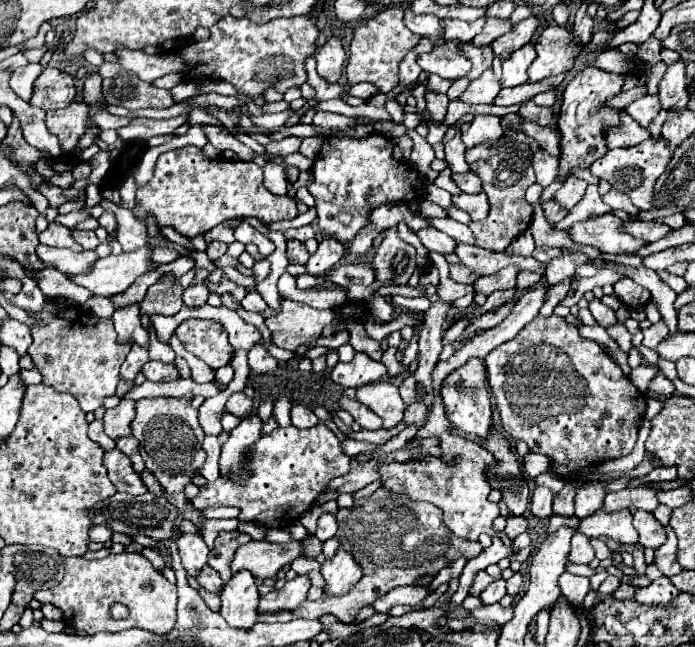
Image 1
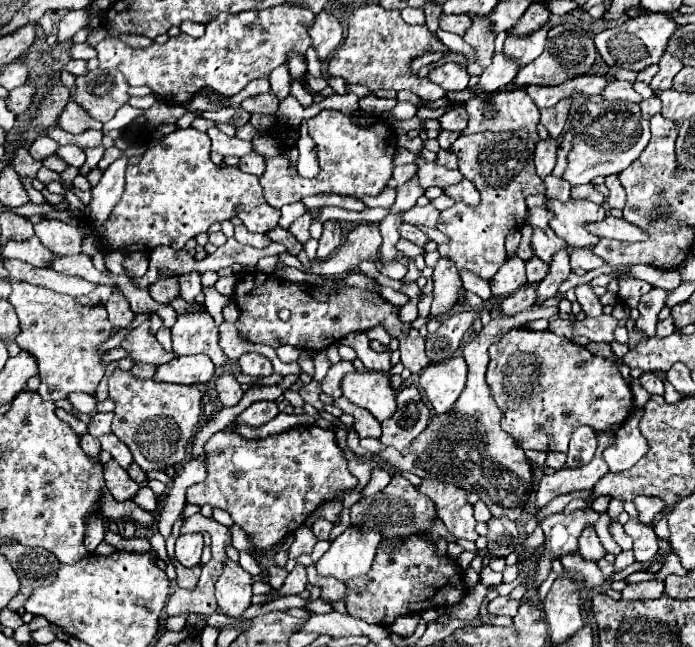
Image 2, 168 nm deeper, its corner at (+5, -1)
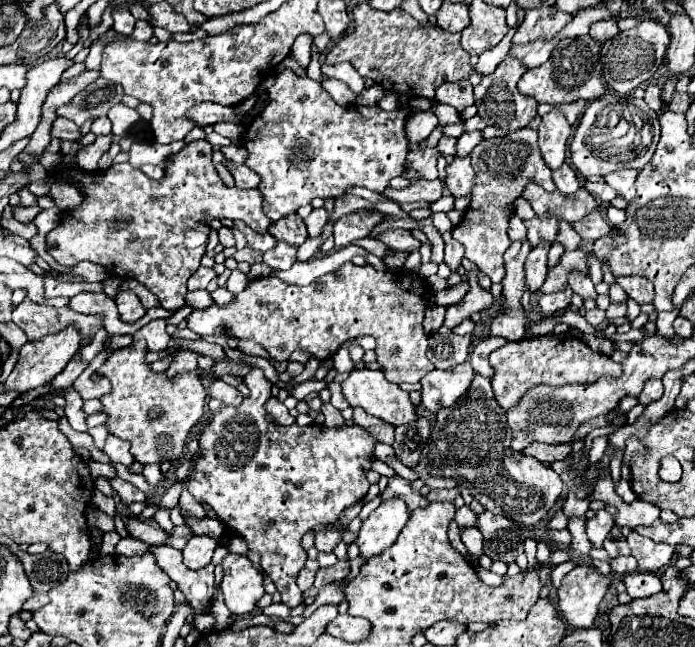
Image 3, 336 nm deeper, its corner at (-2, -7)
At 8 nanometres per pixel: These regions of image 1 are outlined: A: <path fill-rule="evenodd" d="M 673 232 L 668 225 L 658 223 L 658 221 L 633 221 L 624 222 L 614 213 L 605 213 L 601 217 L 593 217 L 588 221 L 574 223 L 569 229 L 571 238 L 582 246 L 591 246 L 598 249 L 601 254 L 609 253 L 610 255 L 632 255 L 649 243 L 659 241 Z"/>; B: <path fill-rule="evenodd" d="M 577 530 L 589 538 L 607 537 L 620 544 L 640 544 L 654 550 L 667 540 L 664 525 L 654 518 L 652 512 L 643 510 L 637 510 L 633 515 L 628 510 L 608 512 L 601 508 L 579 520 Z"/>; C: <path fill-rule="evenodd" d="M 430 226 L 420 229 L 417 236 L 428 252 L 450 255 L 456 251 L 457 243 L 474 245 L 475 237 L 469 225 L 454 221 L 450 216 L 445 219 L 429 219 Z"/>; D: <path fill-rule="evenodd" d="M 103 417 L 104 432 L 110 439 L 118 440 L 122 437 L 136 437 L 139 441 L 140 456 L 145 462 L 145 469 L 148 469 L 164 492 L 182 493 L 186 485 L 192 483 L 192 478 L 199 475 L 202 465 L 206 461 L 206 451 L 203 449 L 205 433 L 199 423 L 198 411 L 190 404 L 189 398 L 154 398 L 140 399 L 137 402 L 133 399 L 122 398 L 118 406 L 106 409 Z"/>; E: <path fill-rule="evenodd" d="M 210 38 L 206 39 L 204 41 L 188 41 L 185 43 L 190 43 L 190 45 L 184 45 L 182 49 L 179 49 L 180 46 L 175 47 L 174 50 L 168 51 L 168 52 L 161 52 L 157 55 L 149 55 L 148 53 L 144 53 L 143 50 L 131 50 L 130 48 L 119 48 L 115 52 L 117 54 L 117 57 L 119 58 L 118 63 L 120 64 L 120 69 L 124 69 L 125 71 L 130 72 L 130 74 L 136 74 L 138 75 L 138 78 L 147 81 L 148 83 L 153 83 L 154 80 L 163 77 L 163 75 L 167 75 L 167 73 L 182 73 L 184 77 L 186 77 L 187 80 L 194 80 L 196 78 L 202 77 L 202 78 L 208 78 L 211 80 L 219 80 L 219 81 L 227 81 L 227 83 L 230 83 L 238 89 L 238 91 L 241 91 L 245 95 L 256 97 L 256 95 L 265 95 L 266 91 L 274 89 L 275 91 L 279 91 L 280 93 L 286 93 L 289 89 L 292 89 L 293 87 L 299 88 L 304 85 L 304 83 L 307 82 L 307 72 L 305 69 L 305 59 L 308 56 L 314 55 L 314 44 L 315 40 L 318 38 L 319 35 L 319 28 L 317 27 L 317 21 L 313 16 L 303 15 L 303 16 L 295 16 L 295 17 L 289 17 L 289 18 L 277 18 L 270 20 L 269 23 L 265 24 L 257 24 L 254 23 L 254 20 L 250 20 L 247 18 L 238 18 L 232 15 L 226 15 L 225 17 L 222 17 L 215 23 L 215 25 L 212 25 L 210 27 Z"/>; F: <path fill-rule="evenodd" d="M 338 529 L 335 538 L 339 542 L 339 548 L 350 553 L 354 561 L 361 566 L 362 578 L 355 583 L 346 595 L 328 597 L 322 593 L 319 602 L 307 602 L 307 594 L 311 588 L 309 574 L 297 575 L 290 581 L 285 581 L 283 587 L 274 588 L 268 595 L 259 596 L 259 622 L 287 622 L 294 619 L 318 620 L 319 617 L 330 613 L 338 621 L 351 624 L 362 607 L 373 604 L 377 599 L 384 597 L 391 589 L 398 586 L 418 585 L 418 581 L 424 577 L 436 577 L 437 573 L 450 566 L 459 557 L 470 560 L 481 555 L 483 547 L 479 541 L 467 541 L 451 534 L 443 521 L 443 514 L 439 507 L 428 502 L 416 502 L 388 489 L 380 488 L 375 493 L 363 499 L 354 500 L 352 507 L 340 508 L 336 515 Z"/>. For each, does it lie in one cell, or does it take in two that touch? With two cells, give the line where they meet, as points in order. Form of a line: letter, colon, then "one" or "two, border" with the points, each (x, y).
A: two, border (625, 222), (622, 228), (635, 237), (641, 238), (646, 244)
B: two, border (633, 515), (632, 526), (637, 533), (637, 541), (639, 543)
C: two, border (430, 226), (432, 225), (442, 230), (457, 242)
D: two, border (137, 402), (134, 408), (134, 418), (130, 424), (131, 435)
E: one
F: two, border (306, 602), (292, 610), (281, 610), (267, 615), (259, 614)

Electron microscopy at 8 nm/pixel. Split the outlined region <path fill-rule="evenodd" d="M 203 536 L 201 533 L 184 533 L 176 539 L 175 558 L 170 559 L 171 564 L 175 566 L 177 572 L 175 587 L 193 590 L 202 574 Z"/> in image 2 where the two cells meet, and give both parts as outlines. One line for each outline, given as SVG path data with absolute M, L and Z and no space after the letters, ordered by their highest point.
M184 533L176 539L175 559L185 568L197 567L202 558L203 536L201 533Z
M170 559L171 564L175 566L177 572L176 580L173 584L175 587L186 588L186 590L193 590L197 587L197 583L202 574L202 565L197 564L194 568L185 568L177 559Z

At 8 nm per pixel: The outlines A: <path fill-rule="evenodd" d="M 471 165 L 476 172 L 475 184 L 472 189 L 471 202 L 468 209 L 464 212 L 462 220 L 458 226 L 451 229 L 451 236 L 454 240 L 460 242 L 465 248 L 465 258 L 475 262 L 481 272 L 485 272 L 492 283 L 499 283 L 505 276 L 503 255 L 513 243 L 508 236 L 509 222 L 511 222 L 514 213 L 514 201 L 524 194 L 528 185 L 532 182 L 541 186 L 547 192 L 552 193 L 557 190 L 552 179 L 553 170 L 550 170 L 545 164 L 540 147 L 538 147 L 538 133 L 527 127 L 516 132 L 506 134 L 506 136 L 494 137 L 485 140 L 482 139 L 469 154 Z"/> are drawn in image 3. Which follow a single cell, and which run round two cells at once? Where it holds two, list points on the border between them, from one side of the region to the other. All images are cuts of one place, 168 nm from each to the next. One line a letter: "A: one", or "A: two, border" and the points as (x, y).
A: one

